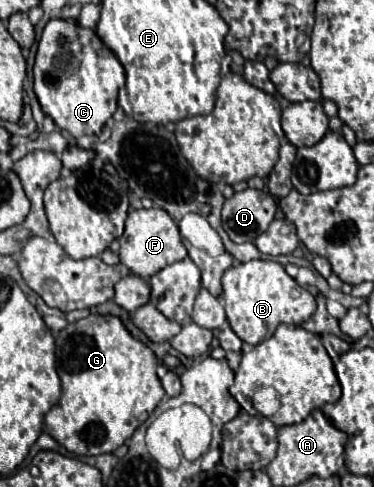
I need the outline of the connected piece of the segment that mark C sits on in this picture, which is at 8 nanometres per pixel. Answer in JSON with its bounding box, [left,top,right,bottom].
[33,19,125,139]

